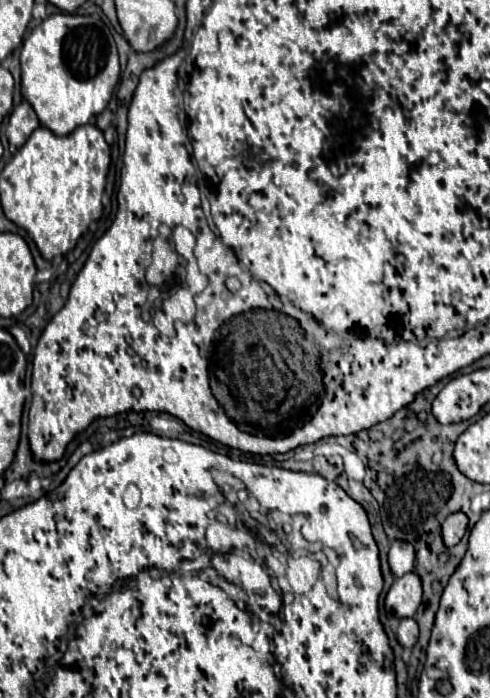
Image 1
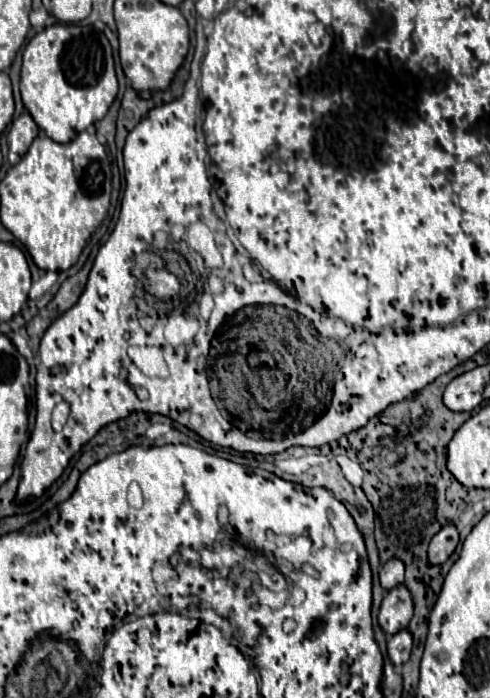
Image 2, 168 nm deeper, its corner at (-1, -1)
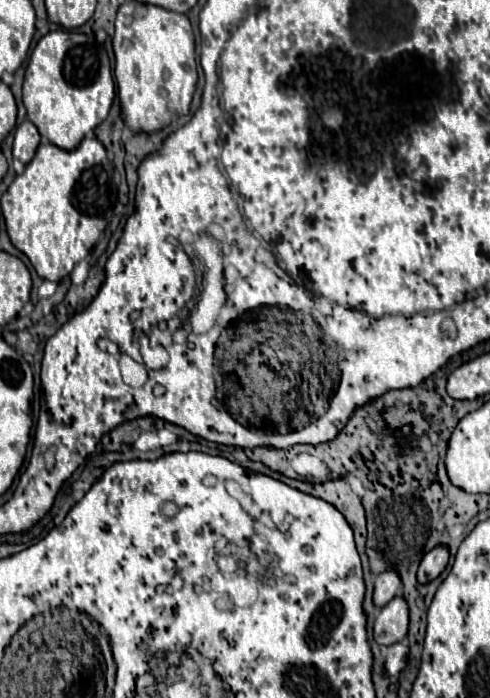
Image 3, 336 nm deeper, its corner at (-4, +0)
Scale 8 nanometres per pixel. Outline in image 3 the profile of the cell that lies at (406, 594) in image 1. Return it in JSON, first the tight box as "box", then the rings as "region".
{"box":[373,596,409,646],"region":[[[395,596],[387,606],[381,608],[375,626],[373,626],[373,640],[379,646],[391,646],[403,642],[407,636],[409,626],[409,610],[403,596]]]}

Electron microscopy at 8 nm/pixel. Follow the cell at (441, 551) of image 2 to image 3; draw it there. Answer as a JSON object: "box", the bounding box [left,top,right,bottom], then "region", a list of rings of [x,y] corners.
{"box":[417,546,449,584],"region":[[[437,546],[429,554],[425,554],[425,558],[421,560],[419,570],[417,570],[419,584],[429,584],[431,580],[435,580],[445,570],[447,560],[449,560],[449,552],[443,546]]]}

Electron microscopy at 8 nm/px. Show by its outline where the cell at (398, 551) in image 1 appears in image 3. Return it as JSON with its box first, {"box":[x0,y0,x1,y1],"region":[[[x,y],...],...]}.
{"box":[373,570,401,608],"region":[[[389,570],[385,574],[379,574],[375,578],[375,592],[373,592],[373,604],[377,608],[383,608],[389,600],[393,600],[401,590],[401,578],[397,572]]]}

